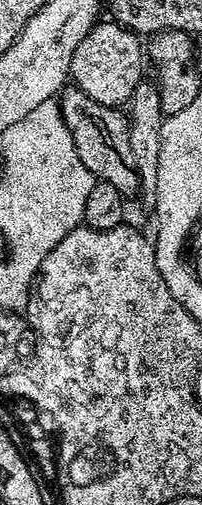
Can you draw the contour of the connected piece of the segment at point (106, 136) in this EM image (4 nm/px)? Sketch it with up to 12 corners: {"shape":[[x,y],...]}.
{"shape":[[69,83],[63,122],[83,165],[126,199],[141,188],[129,119]]}

